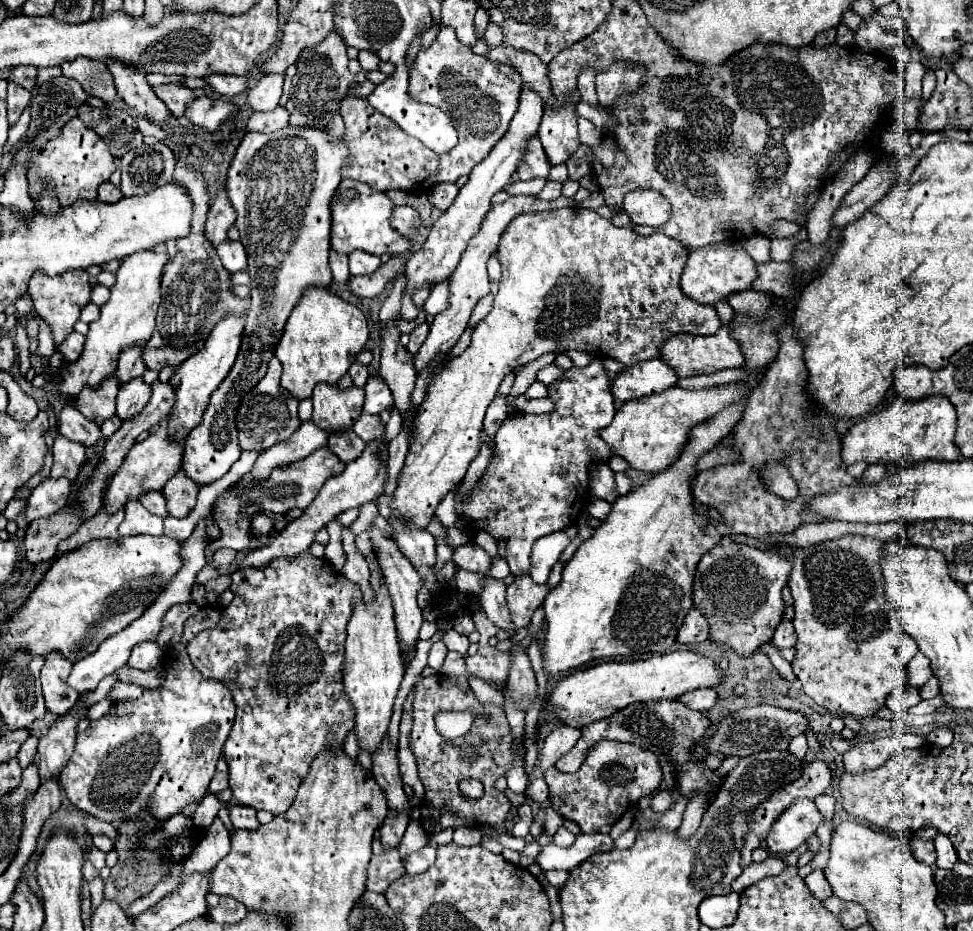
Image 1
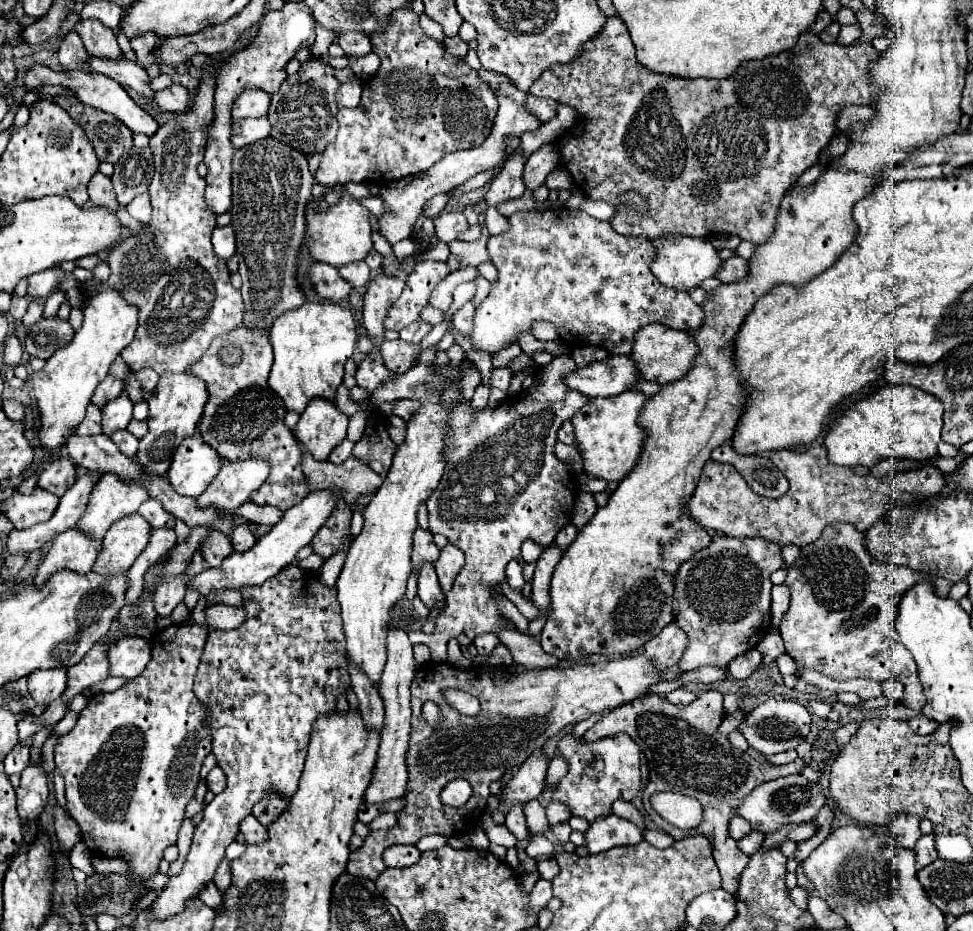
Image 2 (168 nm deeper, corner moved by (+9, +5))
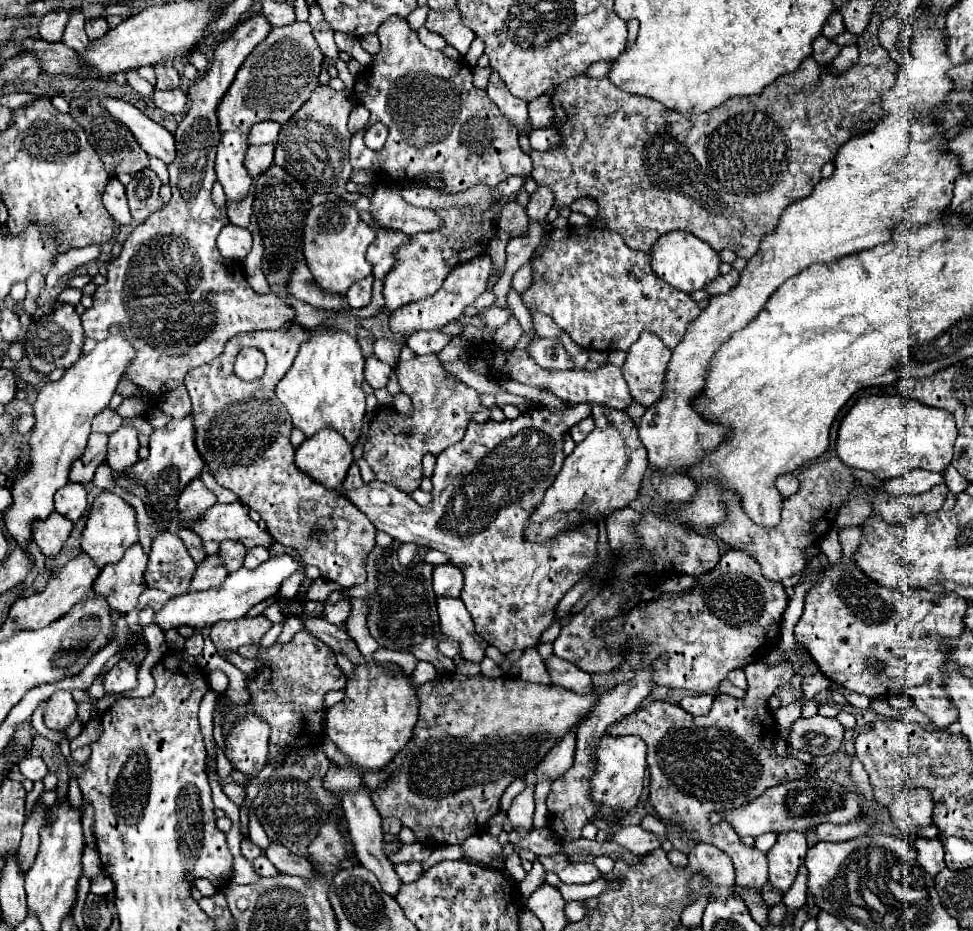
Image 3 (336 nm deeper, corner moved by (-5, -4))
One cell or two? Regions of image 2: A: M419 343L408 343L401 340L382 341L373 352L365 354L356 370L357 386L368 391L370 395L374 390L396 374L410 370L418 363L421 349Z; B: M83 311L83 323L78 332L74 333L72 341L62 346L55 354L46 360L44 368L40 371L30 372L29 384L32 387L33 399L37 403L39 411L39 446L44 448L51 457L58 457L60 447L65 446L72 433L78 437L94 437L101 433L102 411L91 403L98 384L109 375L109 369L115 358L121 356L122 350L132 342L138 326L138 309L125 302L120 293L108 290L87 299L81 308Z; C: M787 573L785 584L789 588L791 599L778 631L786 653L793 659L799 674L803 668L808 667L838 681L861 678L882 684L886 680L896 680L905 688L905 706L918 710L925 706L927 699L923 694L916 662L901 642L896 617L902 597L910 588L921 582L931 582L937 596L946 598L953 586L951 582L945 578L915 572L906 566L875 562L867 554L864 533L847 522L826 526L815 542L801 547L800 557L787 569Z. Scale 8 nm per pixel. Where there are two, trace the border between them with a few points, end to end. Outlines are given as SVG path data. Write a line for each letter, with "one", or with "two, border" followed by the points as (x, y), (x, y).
A: two, border (377, 347), (382, 363), (395, 374)
B: two, border (91, 403), (86, 407), (84, 417), (75, 432)
C: one

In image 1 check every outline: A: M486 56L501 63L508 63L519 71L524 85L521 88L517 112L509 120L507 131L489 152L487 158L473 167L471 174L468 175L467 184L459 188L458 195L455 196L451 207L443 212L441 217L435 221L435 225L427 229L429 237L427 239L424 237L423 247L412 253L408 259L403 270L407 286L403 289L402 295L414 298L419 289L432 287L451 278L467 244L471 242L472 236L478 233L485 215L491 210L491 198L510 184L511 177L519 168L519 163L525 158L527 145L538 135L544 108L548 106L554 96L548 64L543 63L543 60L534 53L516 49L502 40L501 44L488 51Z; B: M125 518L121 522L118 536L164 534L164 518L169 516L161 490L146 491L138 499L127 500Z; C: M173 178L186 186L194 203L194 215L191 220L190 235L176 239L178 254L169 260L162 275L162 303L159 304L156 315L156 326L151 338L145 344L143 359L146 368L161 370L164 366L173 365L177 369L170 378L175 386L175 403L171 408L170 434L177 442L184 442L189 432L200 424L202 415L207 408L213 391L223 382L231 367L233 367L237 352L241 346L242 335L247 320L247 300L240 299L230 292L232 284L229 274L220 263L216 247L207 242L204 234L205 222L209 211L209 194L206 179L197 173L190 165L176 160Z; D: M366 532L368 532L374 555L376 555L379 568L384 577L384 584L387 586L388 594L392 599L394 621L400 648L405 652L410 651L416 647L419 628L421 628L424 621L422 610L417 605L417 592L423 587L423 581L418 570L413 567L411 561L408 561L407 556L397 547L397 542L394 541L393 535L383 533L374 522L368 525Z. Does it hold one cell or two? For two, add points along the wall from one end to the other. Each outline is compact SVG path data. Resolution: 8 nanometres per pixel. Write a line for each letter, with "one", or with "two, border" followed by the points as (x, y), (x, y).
A: two, border (524, 84), (529, 84), (539, 93), (545, 106)
B: two, border (137, 500), (150, 510), (163, 518)
C: two, border (246, 311), (242, 313), (227, 313), (208, 333), (202, 347), (177, 366)
D: one

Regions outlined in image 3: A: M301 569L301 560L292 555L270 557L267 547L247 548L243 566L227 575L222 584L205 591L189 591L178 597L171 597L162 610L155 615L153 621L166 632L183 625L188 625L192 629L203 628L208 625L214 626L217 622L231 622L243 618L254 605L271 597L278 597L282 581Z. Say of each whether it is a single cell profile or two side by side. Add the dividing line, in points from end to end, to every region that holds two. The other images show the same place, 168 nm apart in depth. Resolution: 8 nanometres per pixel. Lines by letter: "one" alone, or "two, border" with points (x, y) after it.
A: two, border (270, 557), (253, 568), (243, 566)

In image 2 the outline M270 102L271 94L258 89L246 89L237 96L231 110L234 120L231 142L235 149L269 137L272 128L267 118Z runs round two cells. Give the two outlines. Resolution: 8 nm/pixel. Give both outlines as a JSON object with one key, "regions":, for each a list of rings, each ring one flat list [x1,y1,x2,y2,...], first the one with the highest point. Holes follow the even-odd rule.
{"regions":[[[246,89,237,96,231,114,234,121,246,118,261,118,267,115,271,102,271,94,263,90]],[[267,115,261,116,261,118,234,121,231,137,232,146,235,149,242,149,246,145,254,145,257,140,269,137,271,128]]]}

